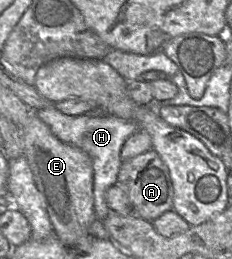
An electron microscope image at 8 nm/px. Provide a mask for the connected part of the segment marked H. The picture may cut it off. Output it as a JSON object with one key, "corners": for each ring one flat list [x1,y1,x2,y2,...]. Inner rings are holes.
{"corners":[[55,106,39,109,35,114,50,128,51,132,63,143,75,146,86,152,93,164,93,194,96,220,89,228,92,237,108,238,102,221,109,214,110,209,105,201,108,188,117,184,118,173,122,163,121,149,126,140,140,130,134,122,114,115,98,114,92,111,83,115,67,115]]}

